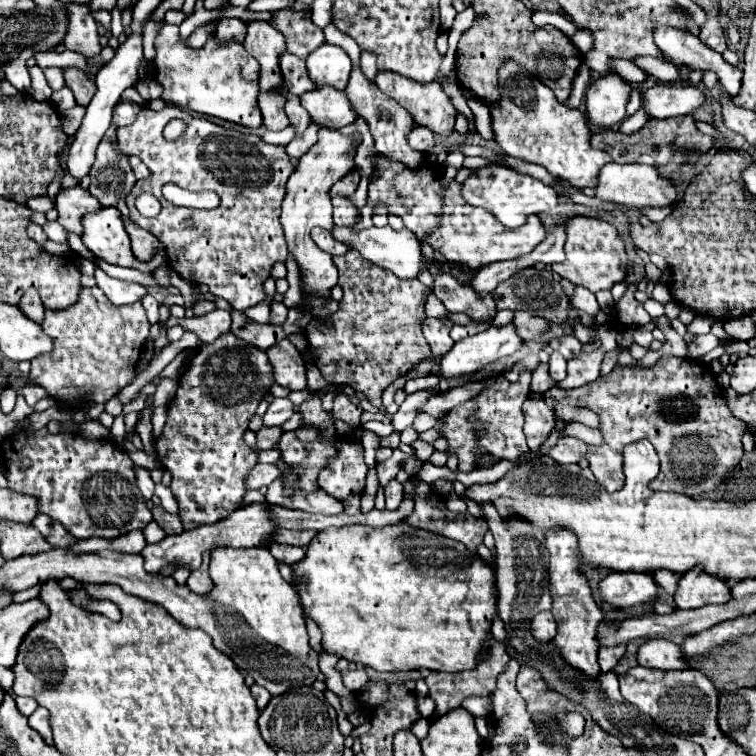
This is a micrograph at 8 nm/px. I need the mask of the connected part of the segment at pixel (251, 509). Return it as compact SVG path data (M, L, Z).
M268 503L245 505L245 507L239 507L239 511L233 511L233 515L229 515L227 519L221 519L219 523L211 527L197 527L195 531L183 531L181 535L169 535L155 545L147 545L141 551L145 559L145 571L153 575L153 573L159 573L167 565L187 567L189 571L195 571L201 565L201 555L207 551L213 551L219 547L249 549L249 547L259 547L259 545L269 543L269 537L275 531L275 525L267 517L267 505Z

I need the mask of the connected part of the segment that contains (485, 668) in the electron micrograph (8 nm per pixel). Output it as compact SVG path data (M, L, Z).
M491 639L489 641L489 655L487 655L487 659L483 659L477 665L477 669L473 669L473 671L461 671L461 673L435 673L435 671L425 671L423 675L425 675L425 681L429 685L429 697L437 703L435 717L441 717L441 715L445 715L451 709L457 709L465 697L485 697L485 695L491 695L491 691L495 689L495 681L497 681L499 673L505 671L509 659L511 657L507 655L505 645Z

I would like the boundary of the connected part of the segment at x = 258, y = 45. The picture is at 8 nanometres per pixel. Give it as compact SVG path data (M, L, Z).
M251 21L247 27L247 39L243 47L261 65L261 91L281 91L285 87L279 57L285 53L285 39L267 21Z

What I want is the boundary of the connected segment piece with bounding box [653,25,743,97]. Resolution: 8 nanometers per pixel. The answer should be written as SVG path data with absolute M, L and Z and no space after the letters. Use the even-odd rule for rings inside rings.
M655 25L653 27L653 37L655 37L655 43L657 47L661 49L663 53L663 61L665 63L671 63L675 65L677 69L681 67L689 67L691 71L715 71L717 77L719 77L719 83L723 85L723 89L729 93L729 95L737 95L739 87L741 87L741 79L743 79L743 71L735 65L729 65L721 53L709 49L705 43L699 41L699 37L695 37L693 33L685 31L685 29L677 29L677 27L671 27L671 25Z

